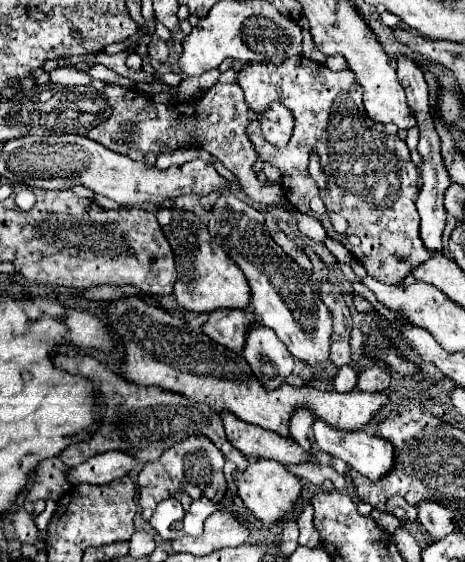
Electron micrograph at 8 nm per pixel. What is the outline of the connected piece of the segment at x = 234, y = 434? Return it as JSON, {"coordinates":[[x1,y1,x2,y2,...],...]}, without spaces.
{"coordinates":[[222,412,220,416,226,428,228,440,242,454,278,460,280,464,302,464,312,460,312,456,288,436,282,438,276,432,268,432,264,428,240,422,232,412]]}

